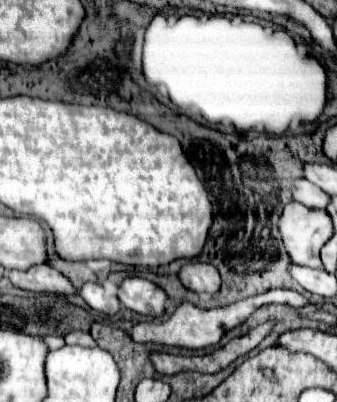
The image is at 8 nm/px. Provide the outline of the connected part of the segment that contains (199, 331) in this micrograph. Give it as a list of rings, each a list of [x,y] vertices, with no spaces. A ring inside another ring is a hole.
[[[271,289],[271,291],[265,291],[261,295],[253,295],[253,297],[247,297],[247,299],[241,299],[237,303],[231,303],[231,305],[225,305],[225,307],[217,307],[217,309],[199,309],[193,303],[181,303],[169,317],[165,317],[161,321],[143,321],[143,323],[137,323],[131,329],[131,337],[137,343],[149,343],[149,341],[153,341],[153,343],[177,345],[177,347],[187,347],[187,349],[203,349],[203,347],[215,345],[223,337],[225,331],[229,331],[235,325],[243,323],[243,319],[247,319],[255,309],[259,309],[261,305],[267,305],[267,303],[307,305],[309,301],[303,295],[299,295],[297,291],[291,291],[291,289]]]

